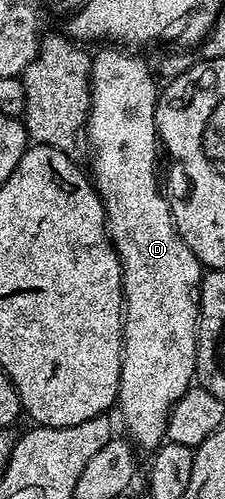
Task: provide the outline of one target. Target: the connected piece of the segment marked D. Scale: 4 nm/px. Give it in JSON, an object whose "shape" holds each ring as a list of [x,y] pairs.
{"shape":[[[108,48],[112,50],[95,51],[92,54],[92,106],[88,109],[86,123],[86,142],[92,145],[92,170],[90,169],[90,181],[96,187],[96,195],[104,205],[104,217],[108,220],[108,236],[116,248],[116,254],[120,257],[122,268],[122,284],[124,285],[124,347],[122,348],[122,368],[120,369],[120,383],[118,384],[118,411],[124,421],[127,437],[133,447],[141,451],[155,451],[156,447],[165,441],[168,433],[168,414],[172,406],[193,385],[196,377],[196,331],[200,321],[200,283],[202,281],[202,267],[199,260],[190,252],[190,248],[182,240],[182,236],[176,227],[176,221],[172,215],[170,202],[160,195],[156,187],[156,146],[158,150],[158,135],[156,132],[156,103],[158,101],[158,86],[148,71],[148,66],[140,58],[127,54],[124,48]]]}

